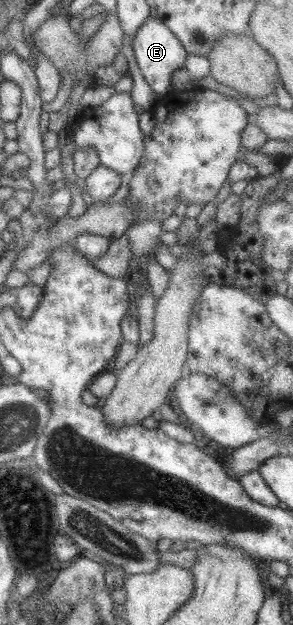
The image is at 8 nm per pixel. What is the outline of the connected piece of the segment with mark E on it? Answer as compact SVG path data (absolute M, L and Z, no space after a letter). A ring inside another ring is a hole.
M147 17L145 22L135 31L132 49L137 66L150 86L151 90L160 96L169 92L171 86L171 72L184 66L186 52L176 36L158 18Z

